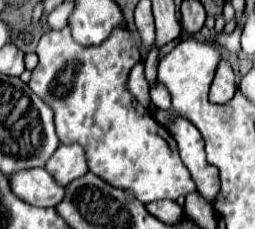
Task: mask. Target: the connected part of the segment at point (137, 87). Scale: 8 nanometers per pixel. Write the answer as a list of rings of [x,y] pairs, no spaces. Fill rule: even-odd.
[[[141,60],[129,73],[129,91],[141,101],[141,105],[149,107],[149,83],[144,73],[144,61]]]

